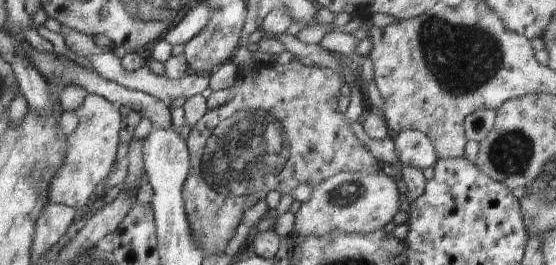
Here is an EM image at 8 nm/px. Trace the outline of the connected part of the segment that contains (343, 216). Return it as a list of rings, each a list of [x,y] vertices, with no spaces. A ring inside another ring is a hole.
[[[383,171],[367,174],[364,172],[340,172],[328,178],[316,186],[311,193],[307,203],[302,203],[300,210],[295,213],[295,224],[293,231],[300,235],[323,236],[332,233],[334,230],[348,232],[349,234],[365,234],[376,230],[382,230],[384,225],[392,221],[392,217],[400,209],[400,197],[398,197],[398,185],[394,179],[390,179]]]

